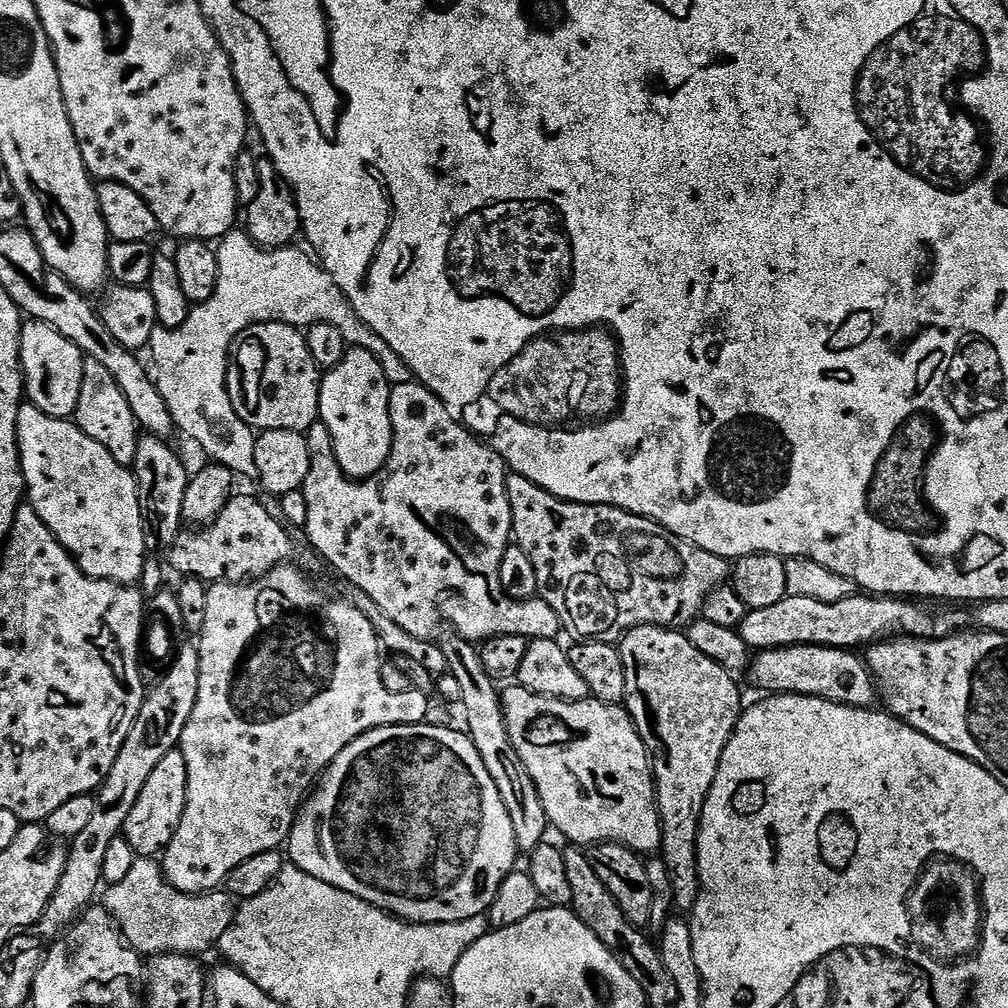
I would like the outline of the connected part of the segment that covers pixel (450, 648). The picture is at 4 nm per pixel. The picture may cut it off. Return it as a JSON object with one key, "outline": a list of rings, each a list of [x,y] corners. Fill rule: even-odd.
{"outline":[[[444,628],[437,633],[436,643],[446,657],[449,675],[460,683],[462,698],[459,705],[461,711],[467,715],[467,735],[474,742],[483,765],[489,771],[490,778],[494,780],[494,786],[498,786],[498,794],[502,794],[506,814],[510,814],[510,823],[514,826],[517,849],[521,853],[531,854],[540,844],[545,843],[547,836],[544,835],[550,832],[550,825],[546,818],[546,810],[542,810],[542,798],[538,798],[534,780],[526,774],[526,770],[509,740],[502,698],[496,682],[486,674],[479,649],[471,641],[457,635],[452,629]]]}

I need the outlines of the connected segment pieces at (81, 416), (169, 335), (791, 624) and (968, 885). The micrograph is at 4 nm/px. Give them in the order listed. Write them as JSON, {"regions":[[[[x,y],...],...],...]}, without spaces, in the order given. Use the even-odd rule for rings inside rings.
{"regions":[[[[85,359],[82,394],[78,398],[74,422],[90,438],[94,438],[94,442],[106,446],[114,462],[131,469],[142,432],[130,410],[130,402],[126,402],[126,394],[118,390],[118,382],[114,382],[114,376],[106,370],[106,366],[102,366],[102,362]]],[[[233,230],[219,241],[216,257],[218,258],[218,286],[214,294],[204,304],[195,305],[189,311],[186,322],[177,328],[162,328],[157,326],[152,335],[150,353],[156,363],[154,379],[156,388],[162,394],[166,406],[170,410],[172,420],[177,429],[185,432],[202,451],[208,455],[209,461],[229,468],[237,477],[255,477],[256,463],[254,450],[256,449],[257,433],[234,410],[228,393],[228,354],[232,351],[232,344],[236,336],[242,334],[255,324],[289,324],[292,328],[307,330],[311,324],[333,324],[342,334],[342,338],[350,346],[365,348],[378,358],[378,366],[382,366],[382,374],[386,374],[389,384],[413,383],[412,371],[402,362],[394,350],[390,350],[358,318],[358,314],[350,306],[350,302],[340,293],[340,287],[330,278],[330,274],[320,267],[319,263],[303,247],[289,246],[286,248],[259,248],[248,236],[247,231]]],[[[855,594],[840,602],[818,602],[814,598],[788,595],[775,606],[748,611],[738,631],[749,650],[803,644],[860,650],[860,647],[871,646],[893,634],[940,640],[969,627],[964,612],[940,612],[935,616],[920,604],[923,603],[909,602],[904,598],[881,598],[876,594]]],[[[951,858],[929,863],[908,894],[908,917],[912,923],[913,941],[931,957],[942,962],[954,962],[969,957],[982,942],[982,893],[976,873],[967,864]]]]}

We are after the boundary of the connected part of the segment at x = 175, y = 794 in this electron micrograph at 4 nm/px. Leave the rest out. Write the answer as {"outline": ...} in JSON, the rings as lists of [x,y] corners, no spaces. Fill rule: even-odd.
{"outline":[[[178,750],[166,754],[166,758],[162,758],[162,762],[158,762],[157,768],[150,773],[146,786],[142,786],[142,794],[138,794],[138,802],[134,802],[134,810],[130,810],[130,818],[126,818],[122,835],[126,842],[130,842],[137,857],[159,857],[172,841],[178,822],[182,822],[182,810],[186,810],[187,785],[184,755]]]}

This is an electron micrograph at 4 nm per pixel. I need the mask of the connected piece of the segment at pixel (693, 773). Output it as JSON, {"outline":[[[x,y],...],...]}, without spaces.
{"outline":[[[654,626],[634,627],[624,633],[618,647],[623,662],[623,672],[626,674],[626,690],[624,691],[623,698],[624,707],[631,716],[631,720],[635,724],[652,761],[652,779],[656,786],[656,809],[660,812],[659,855],[665,862],[666,870],[669,871],[670,883],[673,887],[673,906],[675,911],[680,914],[690,914],[698,902],[698,894],[700,893],[700,875],[698,874],[698,858],[696,857],[696,839],[698,838],[698,830],[700,829],[700,811],[710,794],[710,786],[714,786],[714,776],[717,774],[718,766],[721,762],[722,750],[725,749],[726,742],[736,728],[736,724],[740,719],[740,713],[744,709],[744,701],[742,702],[740,690],[735,682],[737,679],[733,676],[733,673],[726,671],[720,663],[716,663],[713,659],[706,657],[706,654],[698,650],[690,642],[687,635],[679,629]]]}

